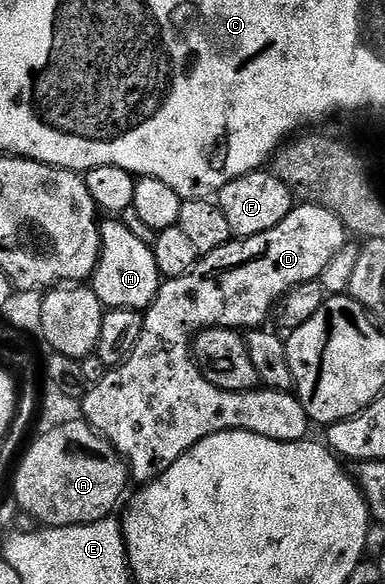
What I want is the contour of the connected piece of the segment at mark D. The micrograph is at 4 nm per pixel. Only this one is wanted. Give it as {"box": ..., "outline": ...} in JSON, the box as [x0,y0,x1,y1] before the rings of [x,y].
{"box":[81,202,349,482],"outline":[[[303,202],[292,208],[291,213],[280,224],[273,226],[273,230],[265,230],[265,234],[257,234],[256,236],[248,236],[246,238],[232,238],[225,246],[206,253],[189,274],[178,276],[172,280],[164,279],[160,283],[159,293],[155,295],[154,302],[143,312],[143,333],[133,350],[133,354],[129,354],[126,362],[119,365],[119,367],[104,371],[103,377],[100,380],[94,381],[88,387],[87,393],[84,394],[81,401],[81,407],[83,407],[83,412],[81,412],[82,419],[86,420],[100,436],[105,437],[119,452],[119,455],[126,460],[130,475],[134,479],[136,476],[139,482],[155,480],[170,464],[177,462],[177,458],[181,458],[181,454],[185,454],[190,448],[197,446],[197,442],[201,442],[218,432],[252,432],[253,434],[261,434],[265,438],[284,440],[285,442],[308,439],[309,432],[307,432],[307,428],[309,429],[309,421],[305,414],[305,406],[301,406],[298,396],[287,390],[230,392],[229,390],[221,390],[217,386],[213,386],[213,382],[206,380],[203,372],[199,369],[199,365],[193,359],[193,337],[195,333],[201,332],[205,328],[235,328],[236,326],[243,326],[239,324],[247,324],[246,326],[262,325],[264,323],[263,319],[267,315],[272,315],[273,309],[284,299],[287,292],[291,292],[295,287],[310,280],[320,279],[325,266],[329,266],[329,262],[343,249],[343,245],[348,243],[348,240],[349,233],[343,227],[337,214],[333,214],[329,209],[323,208],[319,204]]]}

